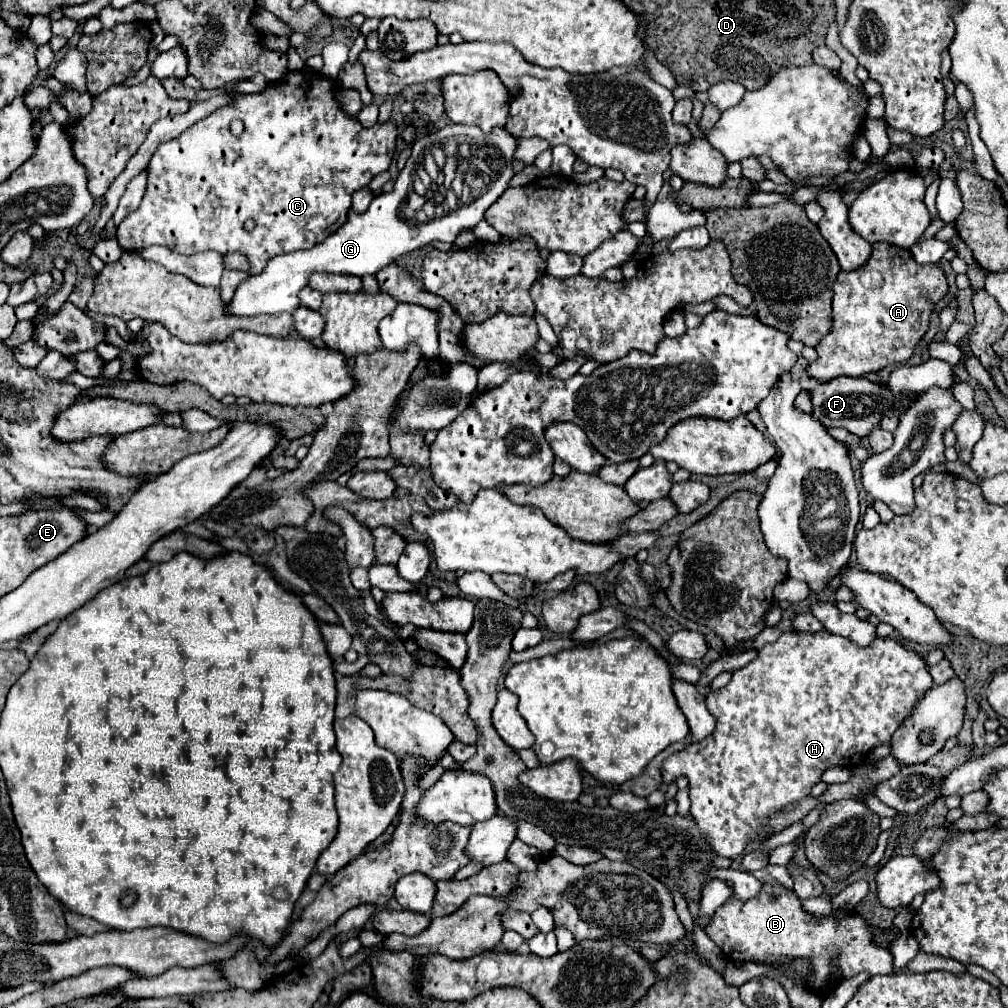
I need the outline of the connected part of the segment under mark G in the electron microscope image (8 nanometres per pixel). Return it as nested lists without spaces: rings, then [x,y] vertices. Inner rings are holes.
[[[450,123],[444,128],[438,130],[435,134],[425,135],[425,137],[417,137],[415,141],[413,141],[413,151],[411,151],[411,157],[407,159],[407,163],[405,163],[405,167],[403,167],[403,171],[399,173],[399,177],[395,181],[394,187],[392,191],[389,193],[381,193],[381,195],[377,195],[373,201],[371,201],[371,205],[369,205],[369,209],[365,211],[365,213],[355,213],[355,211],[349,211],[349,217],[347,217],[347,221],[345,221],[345,225],[341,227],[341,229],[337,229],[333,235],[329,235],[323,243],[319,243],[319,245],[315,245],[313,249],[307,249],[307,251],[293,251],[293,253],[289,253],[289,255],[281,255],[281,257],[277,257],[277,259],[271,259],[269,263],[267,263],[267,267],[261,271],[261,273],[257,273],[257,275],[249,275],[245,281],[241,281],[239,283],[239,287],[235,289],[235,293],[233,293],[233,297],[231,297],[231,301],[229,303],[225,303],[225,313],[227,315],[237,315],[237,317],[251,317],[251,315],[259,315],[259,313],[283,313],[283,311],[287,311],[287,313],[293,313],[297,307],[299,307],[299,299],[297,299],[297,291],[301,291],[305,285],[307,285],[307,279],[309,279],[309,275],[311,273],[317,273],[317,271],[325,271],[325,273],[349,273],[349,275],[357,275],[357,277],[363,277],[363,275],[375,275],[377,271],[381,271],[383,267],[387,267],[389,263],[393,263],[397,257],[401,257],[401,255],[405,255],[405,253],[409,253],[409,251],[413,251],[413,249],[419,249],[419,247],[425,247],[425,245],[429,245],[429,243],[433,243],[433,241],[449,241],[449,243],[453,243],[455,239],[457,239],[457,235],[461,235],[463,231],[469,231],[469,229],[473,229],[481,219],[483,219],[483,213],[487,211],[487,207],[491,207],[499,197],[501,197],[501,193],[509,187],[509,181],[511,181],[511,177],[515,175],[515,171],[513,171],[513,155],[515,155],[515,149],[517,149],[517,139],[513,137],[513,135],[509,135],[505,129],[501,129],[501,127],[493,127],[493,131],[491,131],[491,135],[489,135],[489,143],[495,147],[495,149],[499,149],[499,153],[501,153],[501,165],[499,165],[499,175],[495,175],[493,179],[491,179],[491,183],[489,183],[489,187],[487,187],[487,191],[481,195],[481,197],[477,197],[475,201],[471,201],[471,203],[457,203],[457,207],[455,209],[443,209],[439,203],[433,203],[433,201],[429,201],[429,203],[425,203],[421,209],[409,209],[409,201],[407,201],[407,197],[409,197],[409,191],[411,191],[412,179],[413,179],[413,171],[417,171],[417,161],[421,159],[421,155],[425,153],[425,149],[431,145],[431,143],[435,141],[443,141],[447,137],[453,137],[457,135],[457,133],[467,133],[467,131],[471,131],[471,129],[475,129],[477,127],[477,131],[481,131],[478,126],[475,125],[467,125],[467,124],[454,124]]]

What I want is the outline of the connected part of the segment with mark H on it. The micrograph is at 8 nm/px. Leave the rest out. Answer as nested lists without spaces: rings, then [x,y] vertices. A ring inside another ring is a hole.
[[[825,629],[817,631],[817,633],[801,633],[801,631],[789,631],[783,633],[775,643],[765,645],[759,649],[755,661],[747,663],[745,667],[733,671],[731,681],[713,693],[707,693],[707,709],[709,713],[717,719],[717,727],[713,731],[713,735],[705,737],[699,743],[693,743],[677,753],[673,753],[665,763],[663,763],[663,783],[671,783],[675,781],[679,775],[687,775],[689,779],[689,799],[691,799],[691,815],[697,823],[697,827],[705,833],[709,845],[715,849],[717,855],[727,857],[727,859],[735,859],[741,855],[741,851],[745,849],[745,845],[753,843],[753,841],[765,841],[765,825],[767,819],[781,811],[783,807],[787,807],[789,803],[797,803],[803,797],[807,797],[811,793],[811,787],[815,783],[821,781],[821,773],[827,767],[833,765],[859,765],[859,759],[863,759],[873,747],[889,743],[893,731],[913,713],[915,703],[929,691],[931,687],[931,675],[929,675],[929,667],[925,665],[925,661],[913,653],[903,649],[897,641],[893,639],[881,639],[877,637],[873,645],[869,647],[857,647],[855,643],[849,643],[849,639],[841,639],[839,635],[833,635]]]

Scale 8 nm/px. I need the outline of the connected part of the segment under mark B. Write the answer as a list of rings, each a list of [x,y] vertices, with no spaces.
[[[765,883],[765,891],[753,899],[747,899],[745,903],[731,895],[725,905],[717,909],[705,933],[711,941],[715,941],[715,945],[723,951],[723,957],[731,963],[779,963],[787,957],[805,957],[811,971],[823,973],[823,993],[819,991],[819,995],[827,995],[837,985],[833,977],[833,963],[837,959],[839,979],[849,979],[861,971],[869,971],[871,975],[893,973],[893,955],[873,943],[871,929],[863,915],[847,915],[841,921],[837,921],[835,913],[829,917],[811,915],[803,911],[801,901],[793,891],[779,885]]]

